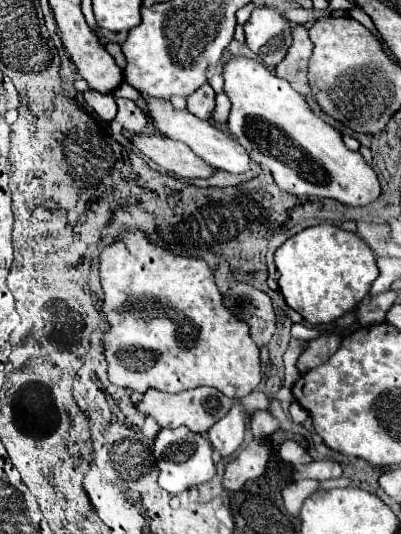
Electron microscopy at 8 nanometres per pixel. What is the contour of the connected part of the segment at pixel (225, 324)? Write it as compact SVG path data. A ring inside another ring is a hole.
M123 230L119 234L119 238L105 246L103 252L99 254L99 282L103 288L103 306L101 312L109 324L109 328L103 332L103 354L107 360L107 372L109 372L109 380L115 386L123 386L123 388L131 388L137 392L147 392L149 388L155 390L163 390L163 392L181 392L181 390L189 390L189 388L199 388L199 386L213 386L217 390L221 390L225 396L229 398L243 398L247 396L251 390L255 390L261 382L261 364L259 364L259 348L253 342L251 334L249 334L249 326L247 322L239 320L237 316L233 316L229 312L229 308L223 304L223 296L215 284L215 274L213 270L207 266L205 260L199 258L187 258L187 256L177 256L165 248L155 246L153 242L149 242L149 238L145 236L145 232L141 230Z

